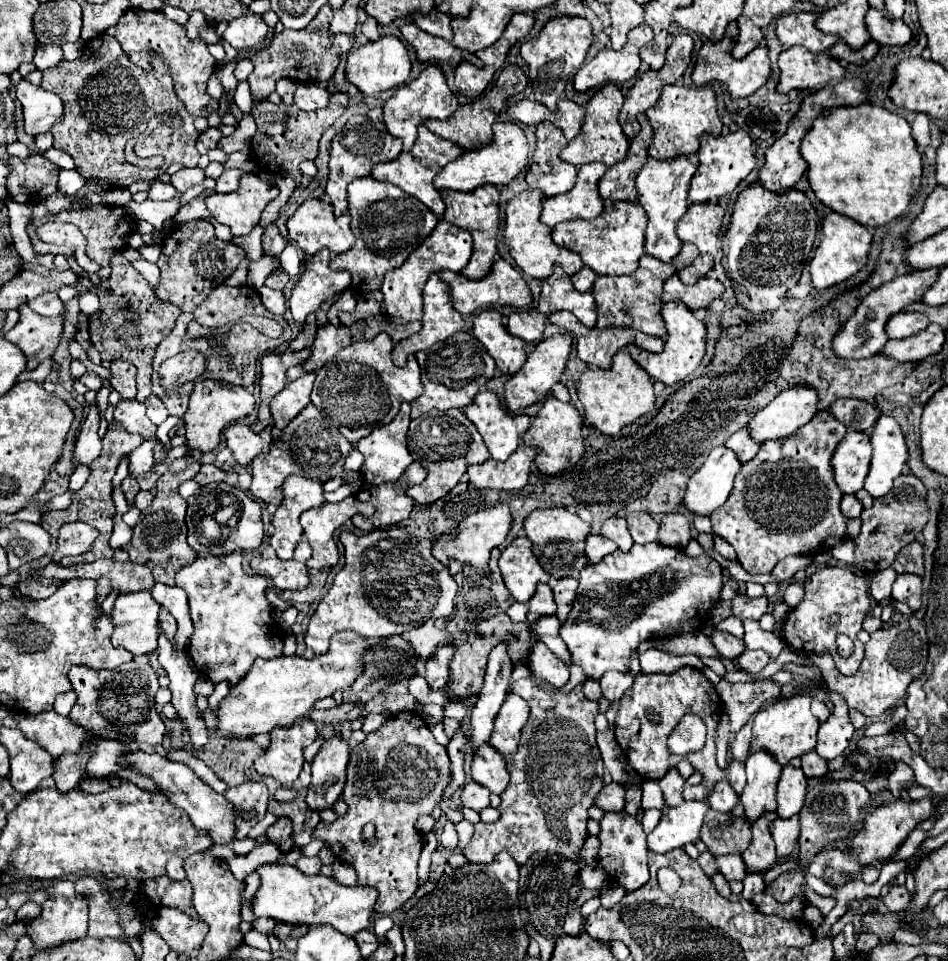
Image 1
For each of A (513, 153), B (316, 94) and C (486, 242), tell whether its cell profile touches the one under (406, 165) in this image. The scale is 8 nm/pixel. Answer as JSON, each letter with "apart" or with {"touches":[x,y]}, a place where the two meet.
{"A":{"touches":[441,170]},"B":"apart","C":{"touches":[443,203]}}

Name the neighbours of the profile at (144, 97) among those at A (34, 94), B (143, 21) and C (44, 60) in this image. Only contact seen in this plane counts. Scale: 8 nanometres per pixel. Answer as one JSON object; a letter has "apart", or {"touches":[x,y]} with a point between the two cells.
{"A":{"touches":[59,99]},"B":{"touches":[125,52]},"C":{"touches":[53,66]}}

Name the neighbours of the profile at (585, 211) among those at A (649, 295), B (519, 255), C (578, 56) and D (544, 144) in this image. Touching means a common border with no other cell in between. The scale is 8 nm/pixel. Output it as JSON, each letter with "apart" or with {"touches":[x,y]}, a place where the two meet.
{"A":"apart","B":{"touches":[541,214]},"C":"apart","D":{"touches":[566,191]}}

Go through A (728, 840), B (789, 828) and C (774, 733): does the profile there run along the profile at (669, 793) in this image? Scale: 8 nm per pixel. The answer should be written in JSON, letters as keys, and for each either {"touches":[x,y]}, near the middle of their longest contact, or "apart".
{"A":"apart","B":"apart","C":"apart"}

